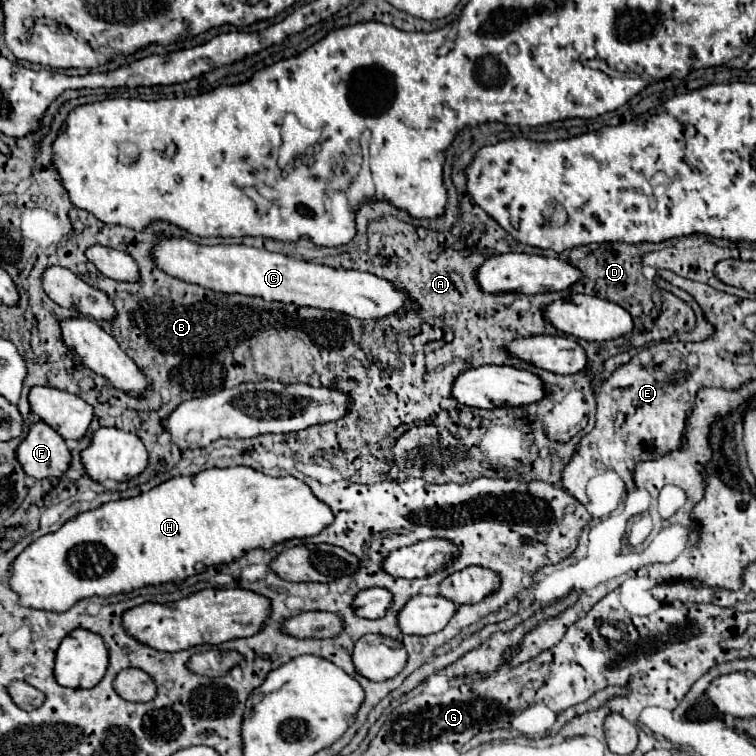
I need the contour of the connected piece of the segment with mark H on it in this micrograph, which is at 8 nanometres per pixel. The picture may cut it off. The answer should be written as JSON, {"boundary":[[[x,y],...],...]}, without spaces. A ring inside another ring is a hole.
{"boundary":[[[249,466],[211,468],[195,476],[171,478],[157,488],[127,500],[107,502],[65,522],[57,532],[45,534],[29,544],[13,562],[9,586],[21,596],[19,604],[35,610],[65,612],[89,596],[115,596],[143,586],[165,582],[181,584],[185,578],[209,566],[229,564],[255,548],[271,548],[291,538],[309,538],[333,522],[331,508],[311,488],[293,476],[267,476]]]}

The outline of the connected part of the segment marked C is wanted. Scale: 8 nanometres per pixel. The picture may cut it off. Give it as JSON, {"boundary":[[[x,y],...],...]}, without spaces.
{"boundary":[[[161,238],[153,250],[155,264],[183,282],[191,282],[213,292],[259,296],[273,302],[291,302],[297,306],[313,306],[321,310],[341,312],[359,320],[379,320],[389,314],[407,314],[417,310],[407,290],[399,290],[393,282],[371,272],[337,270],[313,262],[297,260],[285,254],[273,254],[251,246],[199,246],[185,238]]]}

